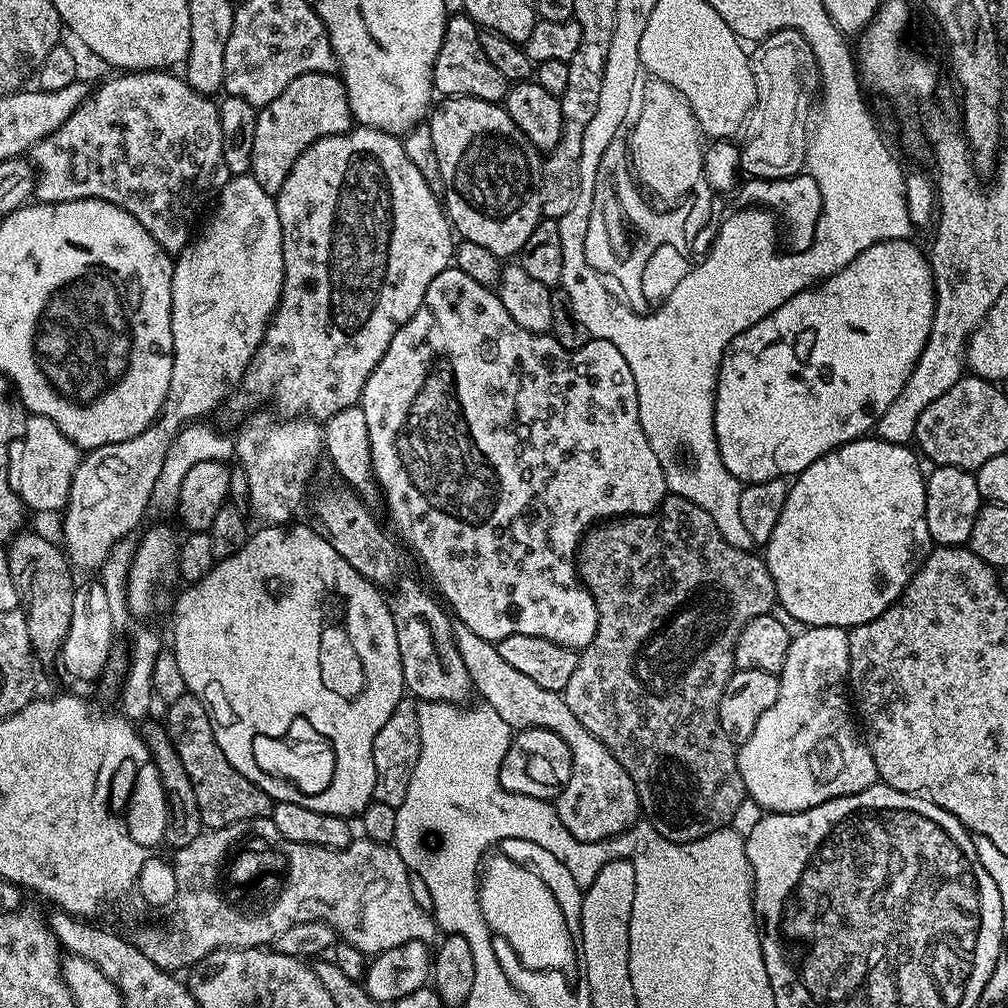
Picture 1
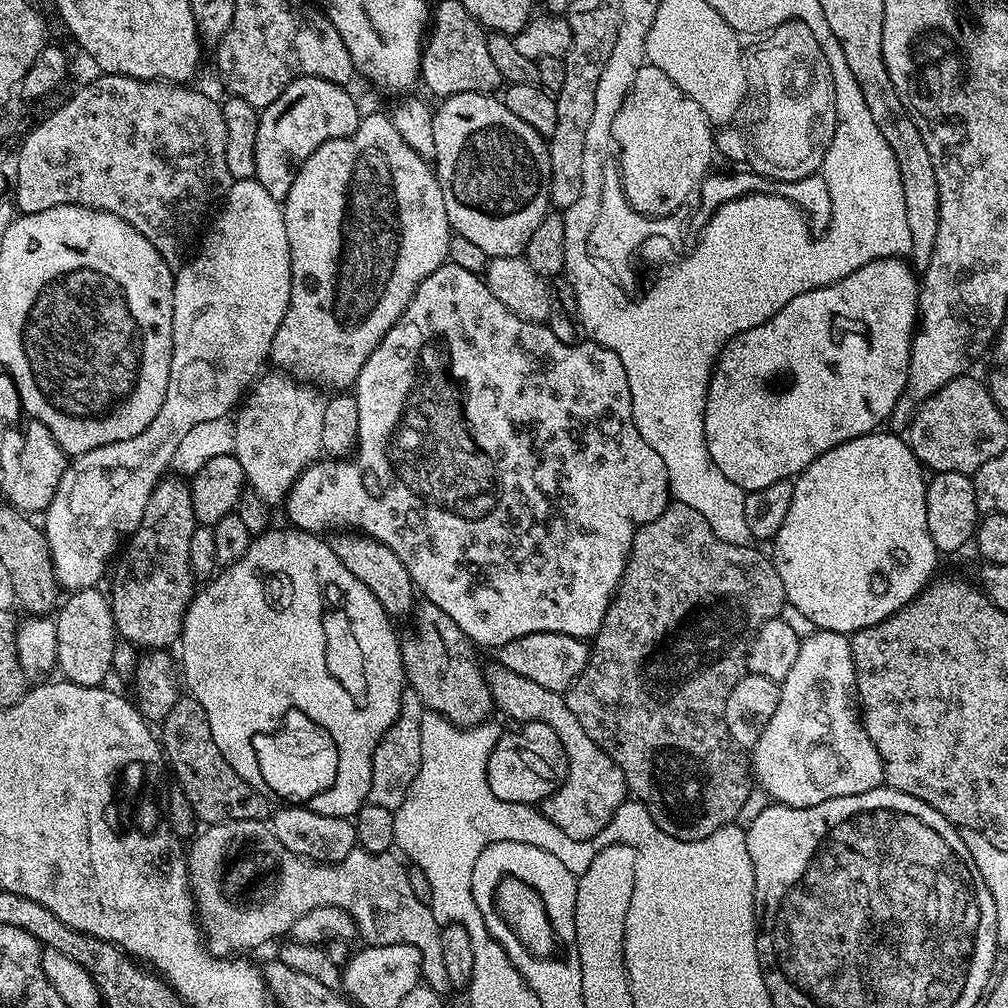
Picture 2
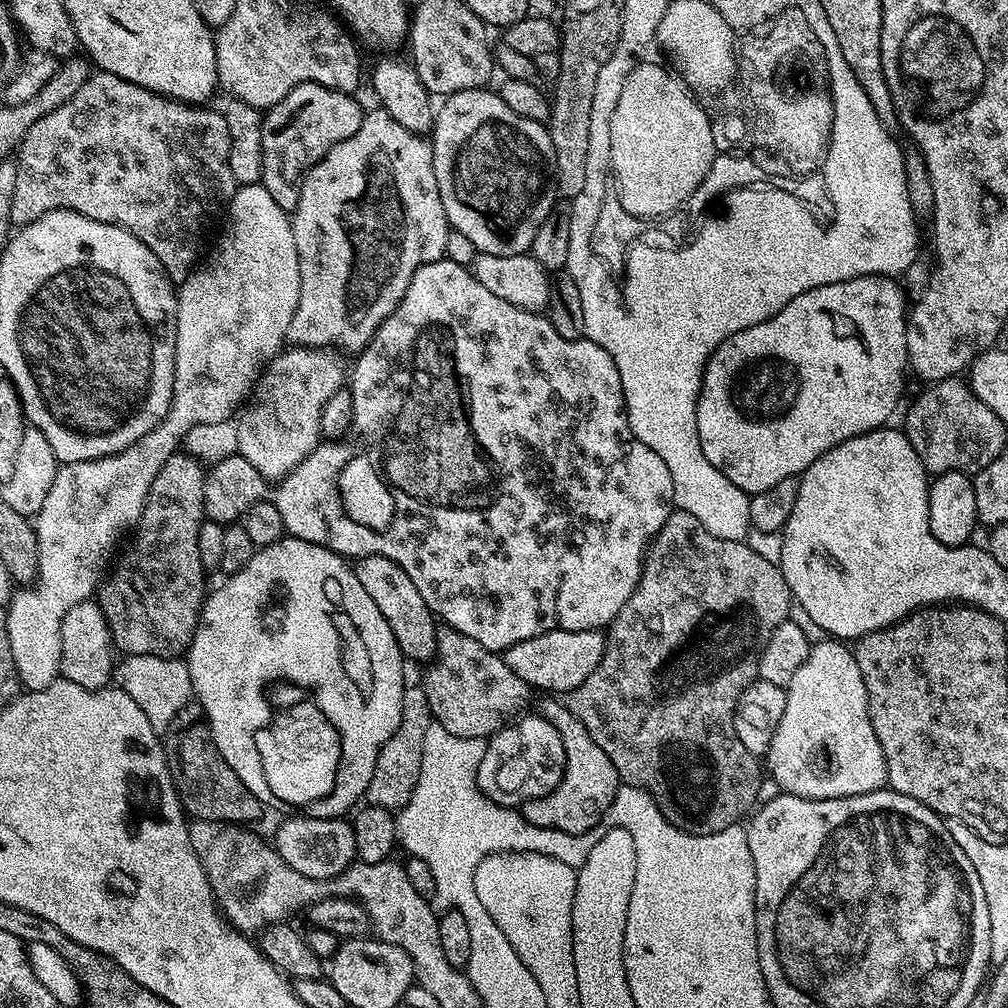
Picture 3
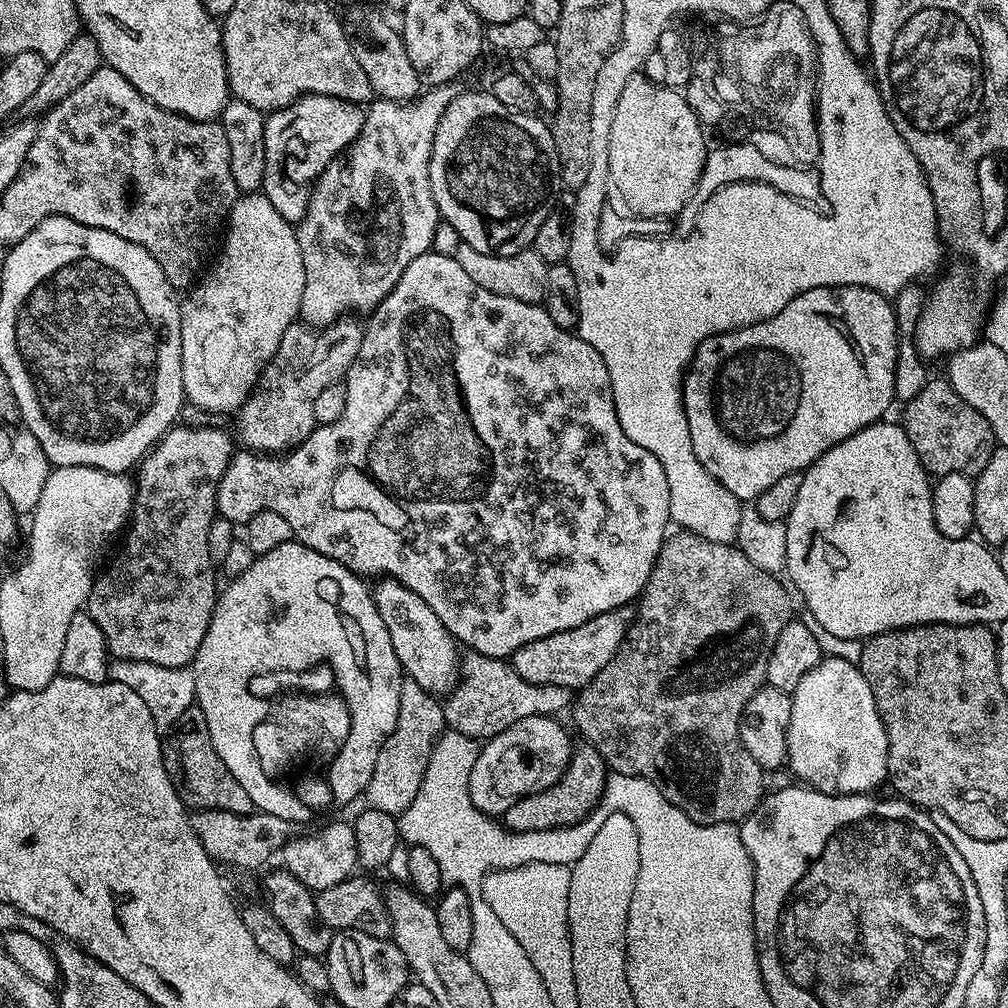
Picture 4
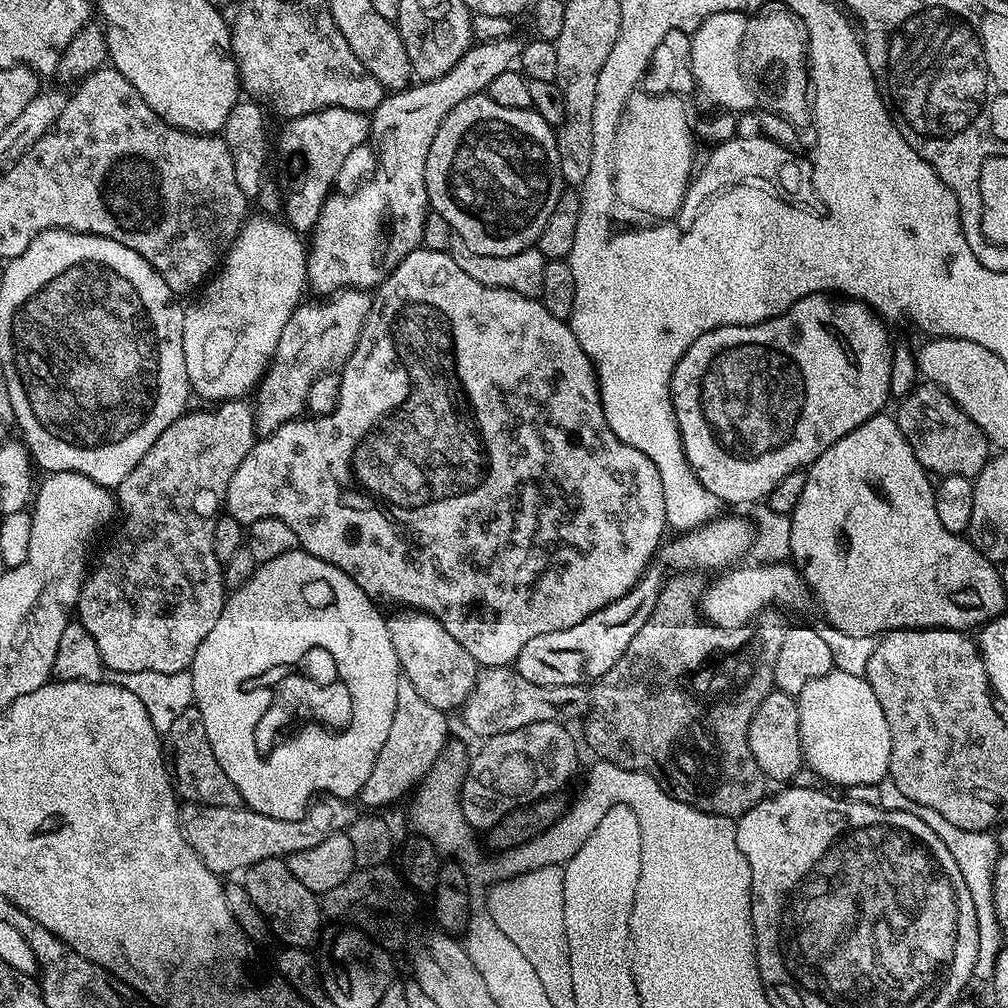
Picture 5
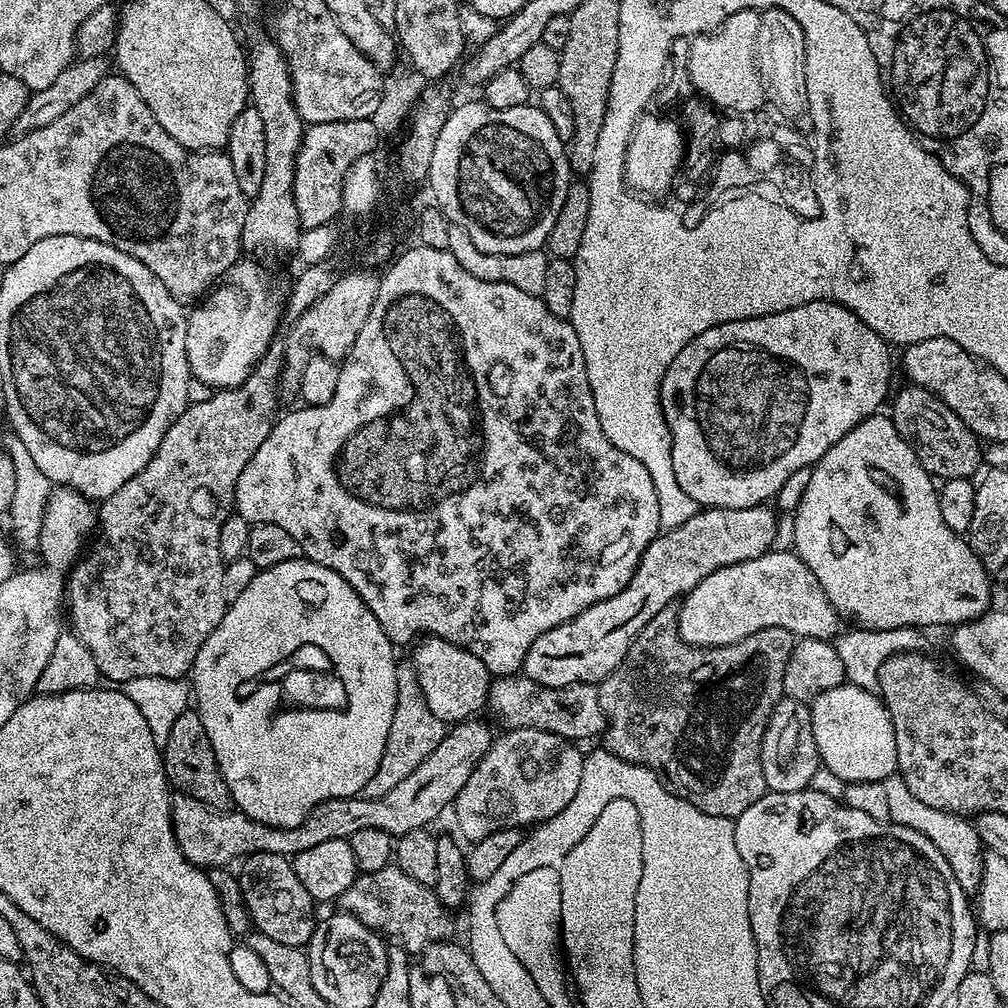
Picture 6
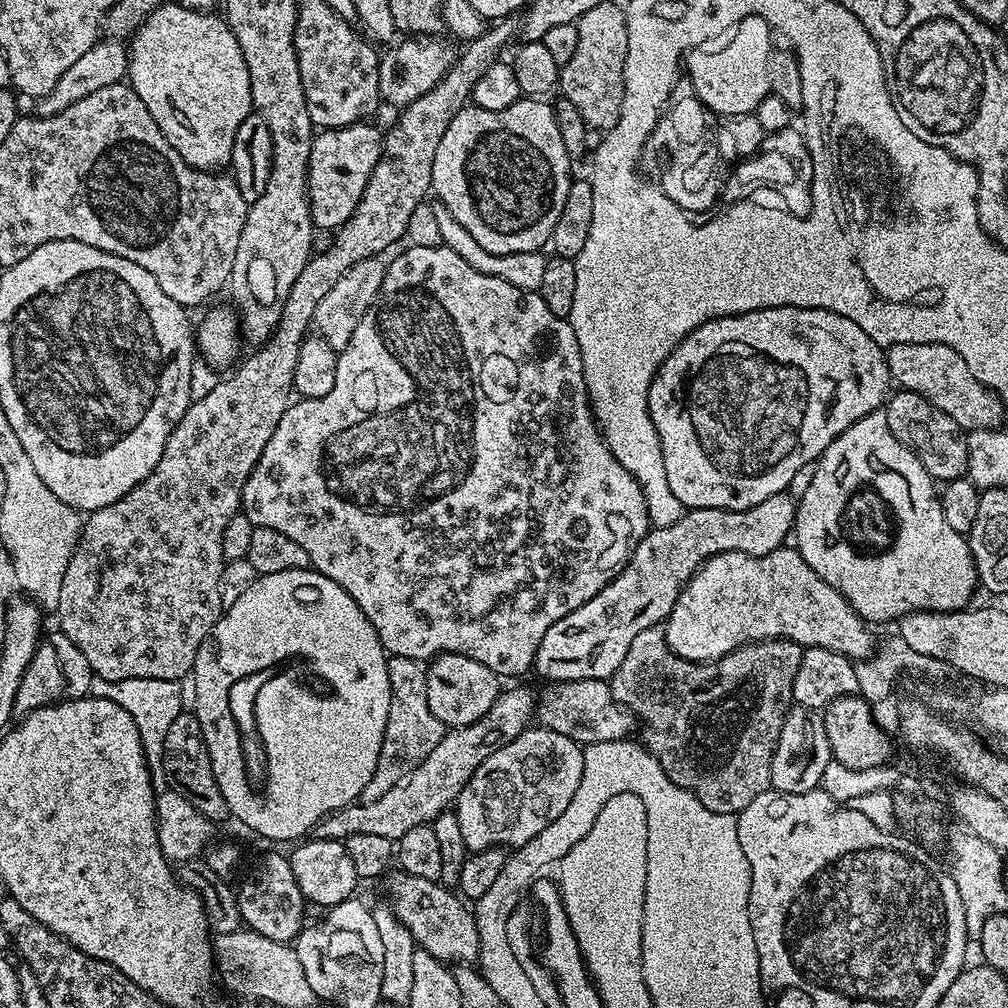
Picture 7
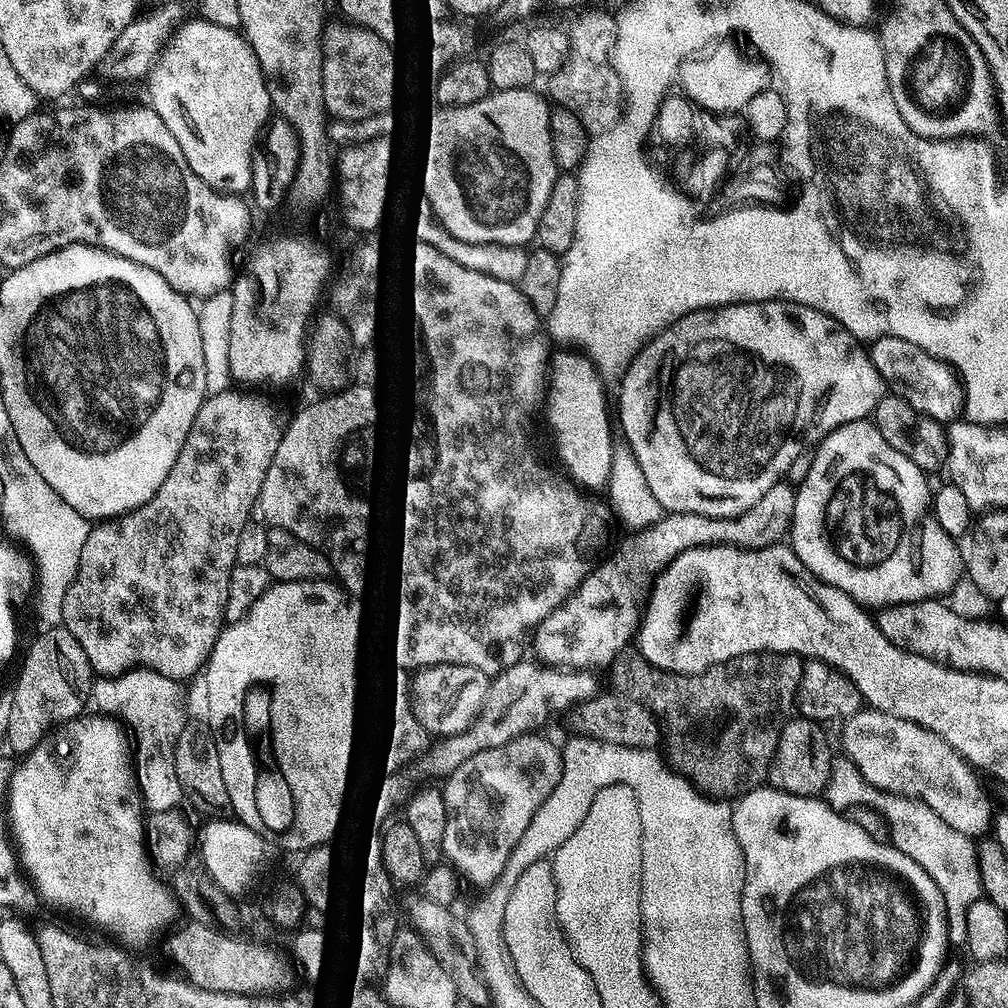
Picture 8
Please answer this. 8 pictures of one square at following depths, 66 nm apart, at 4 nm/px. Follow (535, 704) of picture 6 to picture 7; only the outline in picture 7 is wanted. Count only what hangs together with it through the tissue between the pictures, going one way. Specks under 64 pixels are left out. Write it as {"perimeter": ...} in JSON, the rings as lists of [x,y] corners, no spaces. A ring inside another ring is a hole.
{"perimeter":[[[566,680],[552,682],[544,687],[548,688],[538,692],[534,713],[539,727],[562,734],[578,746],[627,740],[633,735],[632,712],[613,698],[608,680]]]}

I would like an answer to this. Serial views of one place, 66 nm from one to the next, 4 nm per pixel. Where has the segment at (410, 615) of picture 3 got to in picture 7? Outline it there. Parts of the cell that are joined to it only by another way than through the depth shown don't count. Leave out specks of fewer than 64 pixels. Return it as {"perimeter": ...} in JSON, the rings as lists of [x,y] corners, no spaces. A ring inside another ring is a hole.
{"perimeter":[[[441,652],[426,669],[426,697],[429,698],[430,710],[449,729],[477,722],[500,697],[501,677],[482,666],[482,662],[474,662],[474,658],[466,658],[453,652]]]}

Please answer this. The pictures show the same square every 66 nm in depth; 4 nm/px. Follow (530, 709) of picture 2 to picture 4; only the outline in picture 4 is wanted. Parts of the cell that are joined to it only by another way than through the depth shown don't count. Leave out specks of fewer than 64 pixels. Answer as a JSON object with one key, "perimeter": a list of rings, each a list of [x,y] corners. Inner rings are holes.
{"perimeter":[[[580,742],[573,747],[572,757],[568,760],[568,769],[554,786],[541,792],[524,796],[504,811],[502,824],[511,832],[545,832],[555,828],[569,828],[582,822],[593,812],[604,798],[604,784],[610,775],[610,769],[600,757],[596,745]]]}

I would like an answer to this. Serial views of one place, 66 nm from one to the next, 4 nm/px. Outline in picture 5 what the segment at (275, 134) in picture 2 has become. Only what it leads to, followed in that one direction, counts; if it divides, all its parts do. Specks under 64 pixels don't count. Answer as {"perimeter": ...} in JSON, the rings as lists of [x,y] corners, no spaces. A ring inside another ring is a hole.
{"perimeter":[[[322,108],[317,112],[293,116],[280,132],[280,141],[275,141],[274,152],[280,155],[280,176],[284,184],[279,185],[282,197],[282,216],[289,228],[301,234],[311,233],[318,222],[318,214],[322,214],[322,206],[333,191],[332,183],[340,176],[344,163],[352,156],[355,148],[360,148],[370,140],[372,121],[363,112],[342,110],[341,108]]]}

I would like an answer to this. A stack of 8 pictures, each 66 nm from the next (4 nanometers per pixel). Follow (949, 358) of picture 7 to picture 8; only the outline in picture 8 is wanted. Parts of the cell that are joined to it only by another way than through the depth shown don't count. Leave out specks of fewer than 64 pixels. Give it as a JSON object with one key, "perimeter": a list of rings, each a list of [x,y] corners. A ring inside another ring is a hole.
{"perimeter":[[[893,336],[875,337],[870,344],[870,355],[885,385],[895,395],[906,398],[914,410],[941,422],[961,419],[965,411],[965,389],[956,369],[948,361],[926,354],[926,350],[914,346],[914,342]]]}

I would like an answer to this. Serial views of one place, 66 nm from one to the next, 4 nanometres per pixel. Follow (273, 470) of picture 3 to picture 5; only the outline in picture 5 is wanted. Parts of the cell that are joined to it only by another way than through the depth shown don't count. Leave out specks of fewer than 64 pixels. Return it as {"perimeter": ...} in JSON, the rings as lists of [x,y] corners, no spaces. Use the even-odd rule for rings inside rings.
{"perimeter":[[[343,288],[315,302],[301,302],[290,314],[272,363],[255,389],[256,431],[260,436],[269,436],[286,422],[297,419],[305,411],[306,394],[310,394],[310,386],[320,373],[339,369],[346,363],[370,314],[372,296],[359,288]]]}

